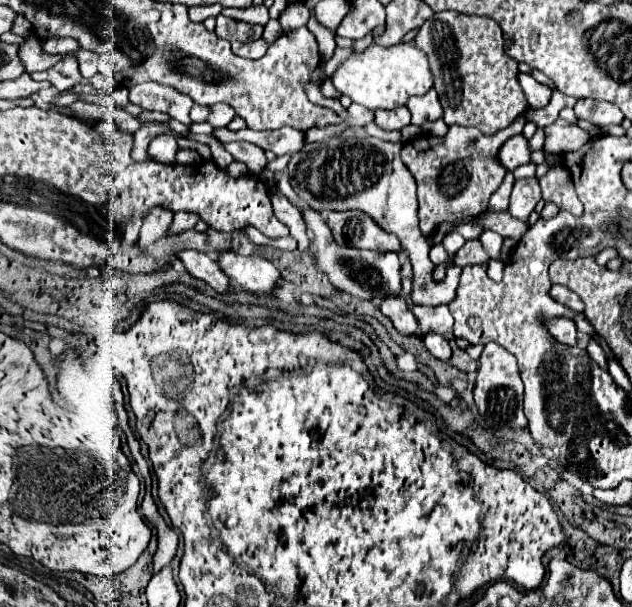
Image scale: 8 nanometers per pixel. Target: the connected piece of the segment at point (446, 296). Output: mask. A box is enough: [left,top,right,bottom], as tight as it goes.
[289,137,461,305]

